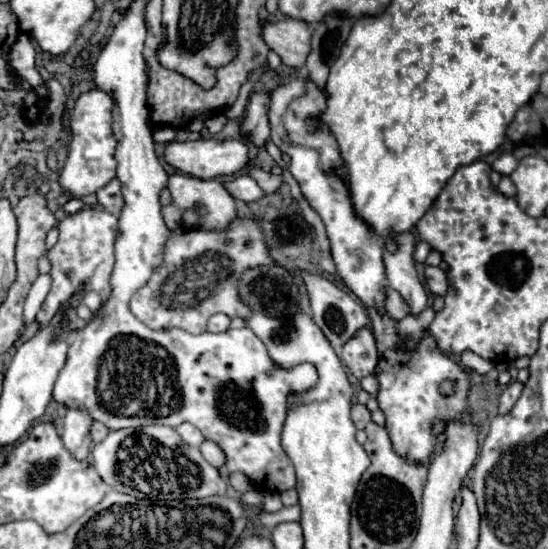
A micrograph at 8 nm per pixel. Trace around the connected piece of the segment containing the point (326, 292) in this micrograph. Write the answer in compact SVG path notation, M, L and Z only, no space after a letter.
M300 271L300 277L302 277L306 293L308 293L314 323L322 329L322 333L332 343L332 347L340 349L350 337L356 335L358 329L362 329L368 323L368 315L366 315L362 303L350 291L342 289L338 283L334 283L328 277L322 277L316 271Z

